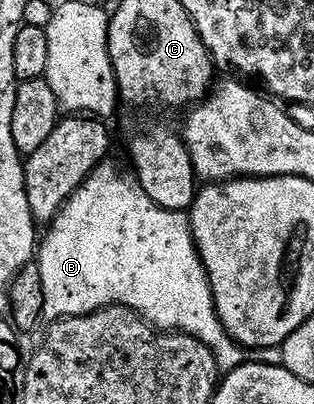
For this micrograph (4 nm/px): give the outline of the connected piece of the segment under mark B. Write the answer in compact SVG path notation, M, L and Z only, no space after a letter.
M101 164L89 174L83 186L63 203L62 209L53 217L47 227L48 235L43 235L38 246L38 265L41 272L42 288L44 289L45 302L43 317L48 320L59 320L62 318L77 318L83 314L93 314L104 306L129 306L137 314L143 316L149 323L155 324L164 332L179 332L184 336L194 336L202 344L211 346L218 351L218 362L221 367L231 367L237 361L236 354L231 350L234 346L233 339L229 337L223 326L220 324L220 317L216 314L216 297L212 294L212 284L208 277L208 271L204 268L204 260L200 257L200 251L196 240L192 236L190 222L183 213L164 210L161 206L153 203L145 192L143 186L127 182L124 178L116 175L116 170L109 164Z

